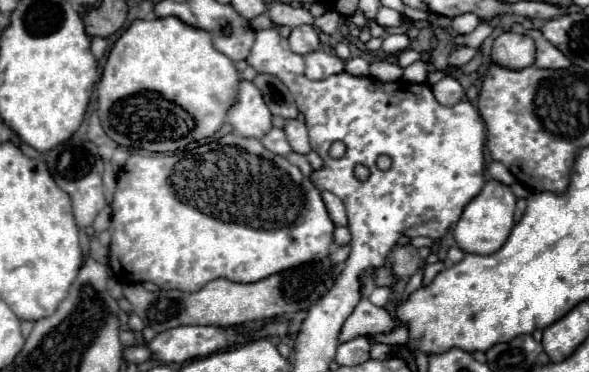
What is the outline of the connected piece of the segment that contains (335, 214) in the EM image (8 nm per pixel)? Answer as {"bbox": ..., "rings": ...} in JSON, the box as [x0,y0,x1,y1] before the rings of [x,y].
{"bbox":[322,190,348,226],"rings":[[[328,190],[322,192],[322,200],[324,200],[324,204],[326,204],[326,210],[328,210],[332,222],[334,222],[336,226],[346,226],[346,224],[348,224],[348,218],[346,218],[346,210],[344,210],[344,206],[342,206],[342,200],[340,200],[338,196],[334,196],[334,194],[330,194]]]}

